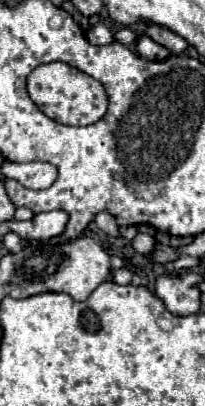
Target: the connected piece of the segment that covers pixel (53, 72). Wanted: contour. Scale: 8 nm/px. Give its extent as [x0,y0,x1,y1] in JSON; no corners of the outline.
[28,62,108,126]

